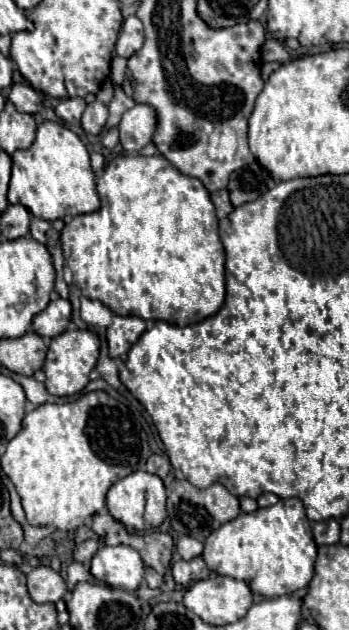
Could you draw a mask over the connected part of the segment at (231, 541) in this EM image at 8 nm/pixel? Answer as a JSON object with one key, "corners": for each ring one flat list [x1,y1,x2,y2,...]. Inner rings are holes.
{"corners":[[279,499,275,505,241,513,237,519,223,523,205,539,203,561,219,575,245,581,251,591,263,597,279,597,299,591,313,577,317,545,311,533,311,521,305,515,301,499]]}

